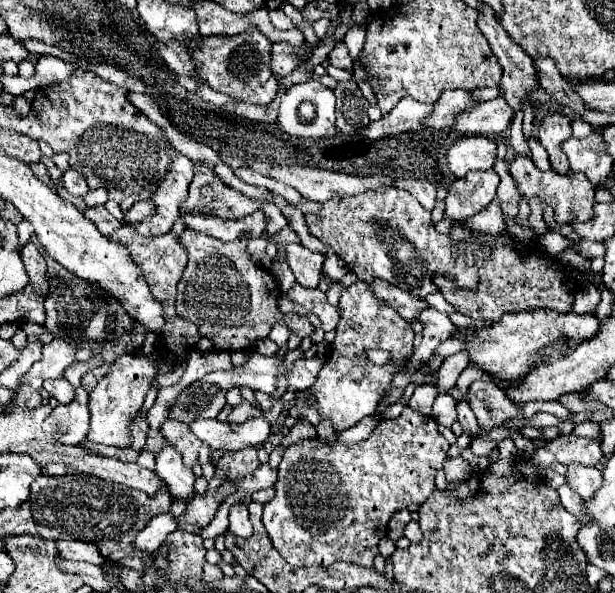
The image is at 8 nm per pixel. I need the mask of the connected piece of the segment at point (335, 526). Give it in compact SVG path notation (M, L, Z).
M404 408L404 412L398 416L398 418L392 418L392 420L382 420L376 430L370 434L368 440L364 442L358 442L358 444L342 444L342 442L336 442L332 446L320 442L320 440L302 440L298 444L292 444L286 448L284 452L284 458L278 466L278 480L274 484L274 498L264 506L264 514L262 514L262 522L264 522L264 528L274 544L274 548L284 556L284 560L292 566L330 566L338 560L342 562L350 562L350 564L358 564L358 566L364 566L364 568L374 568L374 558L378 556L378 540L382 536L386 536L386 524L388 520L392 518L394 512L410 506L410 504L424 504L430 494L434 492L434 478L436 478L436 470L442 468L444 460L446 460L446 450L450 448L450 444L446 442L446 438L438 432L438 424L432 416L424 416L412 408Z

